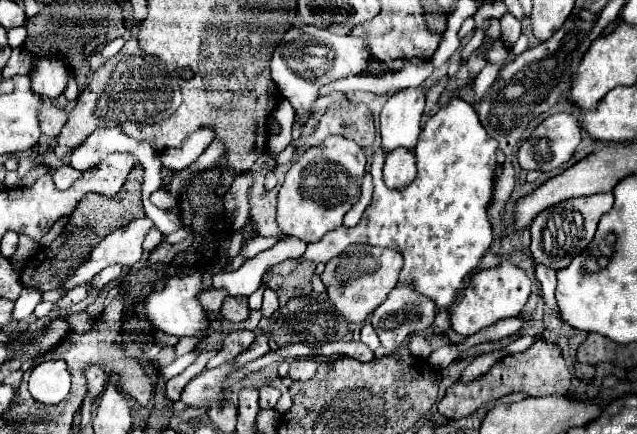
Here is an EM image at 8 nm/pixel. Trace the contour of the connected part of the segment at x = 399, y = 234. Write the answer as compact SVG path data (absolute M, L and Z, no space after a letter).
M454 95L450 103L426 121L416 147L418 175L408 187L390 191L382 181L382 161L374 161L370 167L374 193L360 223L356 227L338 227L318 243L310 243L300 261L326 263L354 243L400 251L404 267L398 281L412 285L418 295L428 297L442 311L450 307L458 289L492 243L488 205L494 193L498 167L494 153L498 143L480 125L474 107Z

